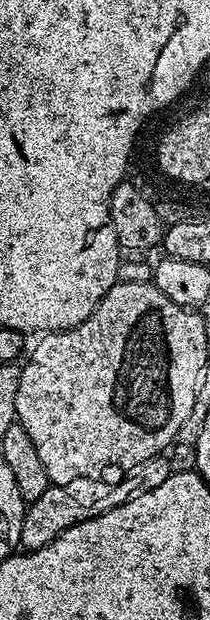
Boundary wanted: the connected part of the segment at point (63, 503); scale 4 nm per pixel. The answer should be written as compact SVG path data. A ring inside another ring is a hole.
M155 455L144 463L141 468L141 483L124 483L114 484L104 495L93 500L91 505L87 505L78 499L75 495L70 495L68 488L63 485L52 485L45 489L45 493L41 493L41 497L37 497L37 501L33 501L23 512L23 524L21 525L21 537L19 538L19 546L23 551L36 551L45 545L49 545L61 533L65 533L65 529L69 529L73 525L77 525L86 519L92 519L94 515L105 513L109 509L121 506L132 495L136 494L142 487L142 490L157 489L157 485L161 485L161 481L165 481L172 474L171 460L163 455Z

